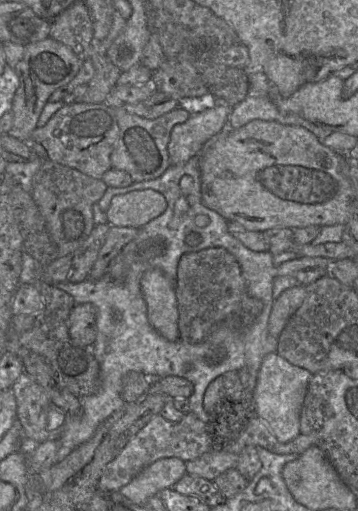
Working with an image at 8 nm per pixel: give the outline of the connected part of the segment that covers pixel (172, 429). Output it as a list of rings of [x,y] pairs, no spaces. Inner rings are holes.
[[[193,413],[184,414],[179,422],[170,422],[160,415],[154,416],[130,441],[121,452],[108,463],[97,485],[101,491],[118,492],[145,467],[164,458],[178,458],[191,462],[210,450],[206,426]]]

